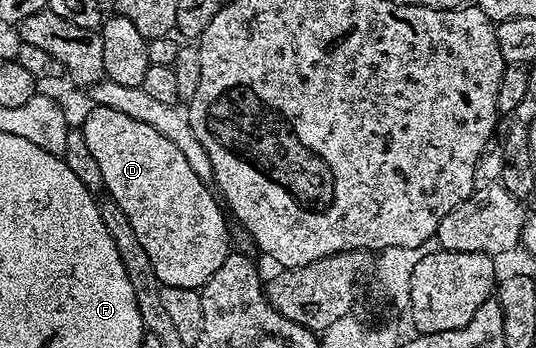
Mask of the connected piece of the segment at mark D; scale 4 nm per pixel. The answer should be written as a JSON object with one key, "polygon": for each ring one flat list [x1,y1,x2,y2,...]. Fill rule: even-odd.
{"polygon":[[96,106,89,112,88,119,82,122,82,127,89,154,101,172,103,189,107,197,126,212,126,220,130,220,130,228,134,228,142,248,146,248,146,256,150,256,158,280,165,286,199,290,210,276,214,276,214,272,218,272,218,268,222,268,222,260,226,260,230,253,230,230,228,234,225,211,217,195,208,191,209,183,196,175,186,156,182,156,182,152,178,152,178,148,174,148,158,128,150,128,150,124,142,124,142,120,133,120,126,116,126,112]]}

